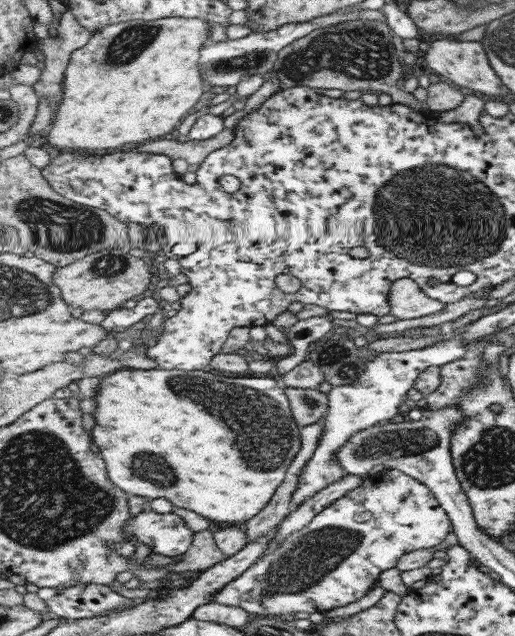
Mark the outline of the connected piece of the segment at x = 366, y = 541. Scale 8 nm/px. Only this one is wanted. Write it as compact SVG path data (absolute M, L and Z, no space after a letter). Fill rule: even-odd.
M399 469L384 471L366 478L360 487L348 496L338 499L310 520L308 525L290 534L275 550L268 552L256 564L247 569L238 579L231 581L219 591L214 602L241 607L253 616L287 617L294 613L326 613L334 607L350 605L362 599L382 571L395 567L405 553L418 548L436 547L455 531L449 513L425 482L410 477Z

